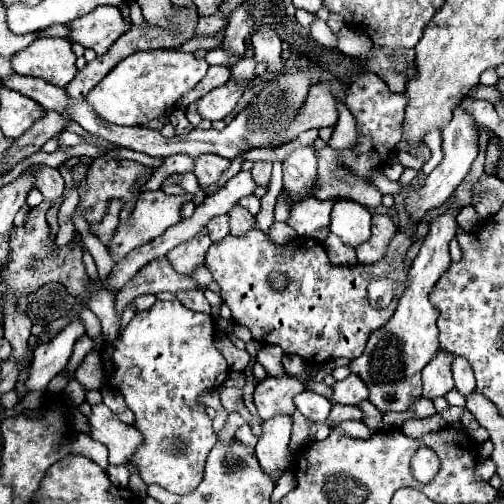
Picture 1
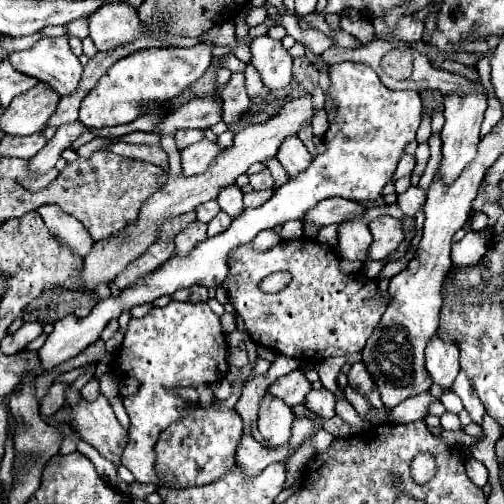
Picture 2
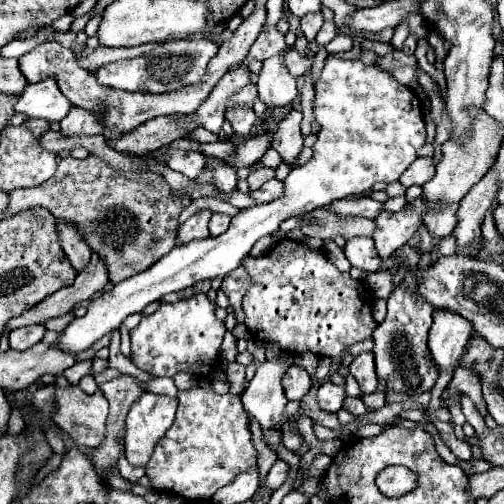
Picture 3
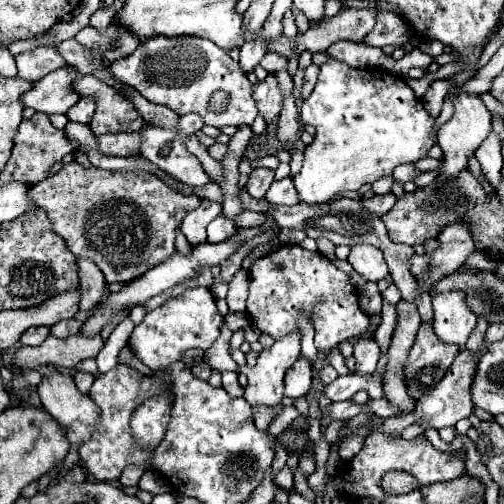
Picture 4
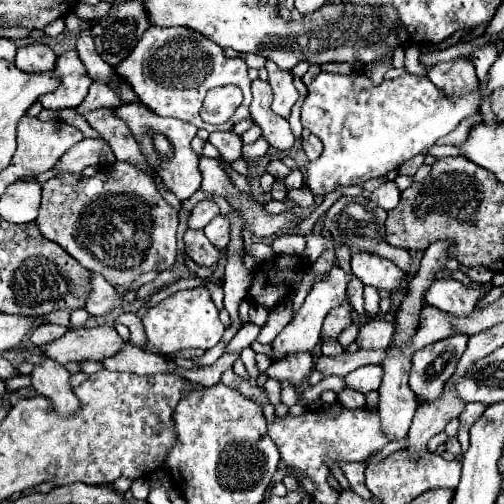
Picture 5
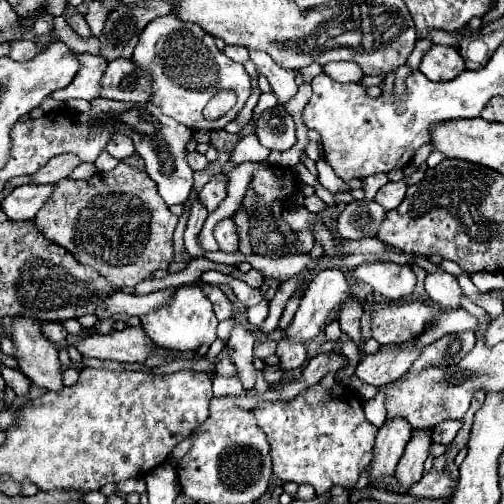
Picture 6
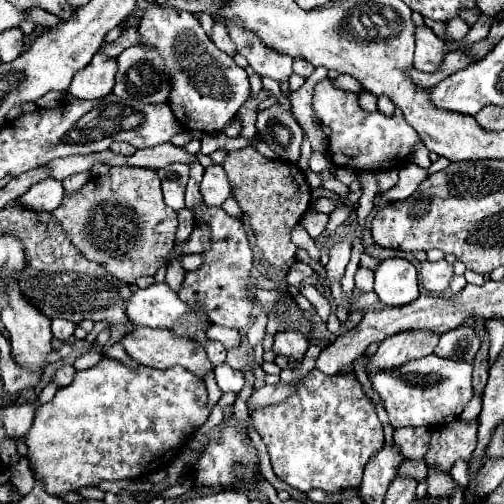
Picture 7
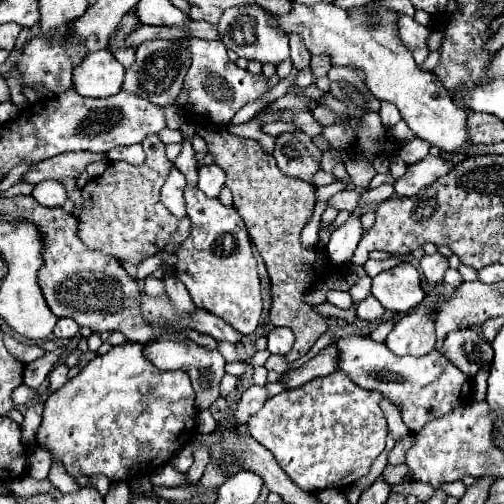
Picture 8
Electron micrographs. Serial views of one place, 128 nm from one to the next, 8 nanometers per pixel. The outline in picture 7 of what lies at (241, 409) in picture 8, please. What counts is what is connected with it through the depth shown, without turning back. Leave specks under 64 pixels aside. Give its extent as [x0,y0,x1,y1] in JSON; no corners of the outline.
[248,382,300,410]

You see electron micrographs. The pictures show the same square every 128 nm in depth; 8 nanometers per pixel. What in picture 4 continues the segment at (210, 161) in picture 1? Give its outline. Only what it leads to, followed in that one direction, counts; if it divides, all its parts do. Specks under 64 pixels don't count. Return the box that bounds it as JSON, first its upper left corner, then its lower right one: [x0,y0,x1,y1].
[140,114,208,186]

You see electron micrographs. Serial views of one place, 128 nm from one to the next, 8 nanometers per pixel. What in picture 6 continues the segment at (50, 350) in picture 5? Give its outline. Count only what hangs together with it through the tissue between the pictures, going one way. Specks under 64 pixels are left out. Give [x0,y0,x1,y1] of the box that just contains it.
[72,326,156,364]

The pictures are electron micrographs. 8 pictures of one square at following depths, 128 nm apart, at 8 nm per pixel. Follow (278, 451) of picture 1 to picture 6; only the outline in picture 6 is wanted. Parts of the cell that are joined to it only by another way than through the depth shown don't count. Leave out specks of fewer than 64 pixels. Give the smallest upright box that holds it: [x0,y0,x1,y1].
[282,268,350,344]

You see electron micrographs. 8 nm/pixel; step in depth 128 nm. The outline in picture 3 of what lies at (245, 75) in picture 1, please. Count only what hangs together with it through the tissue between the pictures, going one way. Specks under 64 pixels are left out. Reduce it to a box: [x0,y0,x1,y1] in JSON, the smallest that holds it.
[226,104,256,140]

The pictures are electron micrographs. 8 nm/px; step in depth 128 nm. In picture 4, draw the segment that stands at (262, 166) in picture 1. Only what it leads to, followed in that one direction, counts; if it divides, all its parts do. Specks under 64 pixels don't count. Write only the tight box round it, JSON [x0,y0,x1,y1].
[246,168,274,198]

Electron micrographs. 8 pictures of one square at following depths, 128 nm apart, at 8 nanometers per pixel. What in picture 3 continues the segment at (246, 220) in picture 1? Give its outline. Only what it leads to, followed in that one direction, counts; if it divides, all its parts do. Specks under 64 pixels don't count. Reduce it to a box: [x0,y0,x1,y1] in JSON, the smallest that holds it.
[206,156,236,194]

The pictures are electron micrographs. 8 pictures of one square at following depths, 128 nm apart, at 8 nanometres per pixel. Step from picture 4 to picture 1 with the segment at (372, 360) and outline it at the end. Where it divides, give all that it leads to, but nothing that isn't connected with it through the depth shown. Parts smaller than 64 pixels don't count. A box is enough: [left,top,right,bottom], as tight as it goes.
[332,374,369,406]

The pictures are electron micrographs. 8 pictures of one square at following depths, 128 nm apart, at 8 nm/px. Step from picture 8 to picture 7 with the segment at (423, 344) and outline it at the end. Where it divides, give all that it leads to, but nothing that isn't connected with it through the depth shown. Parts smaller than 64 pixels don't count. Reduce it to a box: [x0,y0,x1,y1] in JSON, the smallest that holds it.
[368,332,438,376]

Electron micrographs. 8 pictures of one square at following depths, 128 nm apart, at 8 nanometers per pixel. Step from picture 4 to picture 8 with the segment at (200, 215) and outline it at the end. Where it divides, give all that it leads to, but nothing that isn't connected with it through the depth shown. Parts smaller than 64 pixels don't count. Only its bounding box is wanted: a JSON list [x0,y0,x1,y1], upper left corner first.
[198,164,224,198]

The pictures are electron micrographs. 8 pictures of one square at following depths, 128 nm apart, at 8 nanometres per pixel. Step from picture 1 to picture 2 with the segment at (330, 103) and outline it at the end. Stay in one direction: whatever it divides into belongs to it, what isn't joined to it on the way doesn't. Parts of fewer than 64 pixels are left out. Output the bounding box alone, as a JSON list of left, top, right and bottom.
[82,96,314,288]

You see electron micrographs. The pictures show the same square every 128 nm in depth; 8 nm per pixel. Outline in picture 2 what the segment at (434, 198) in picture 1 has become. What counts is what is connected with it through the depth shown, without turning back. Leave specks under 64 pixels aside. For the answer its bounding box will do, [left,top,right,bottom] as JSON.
[438,82,488,186]

